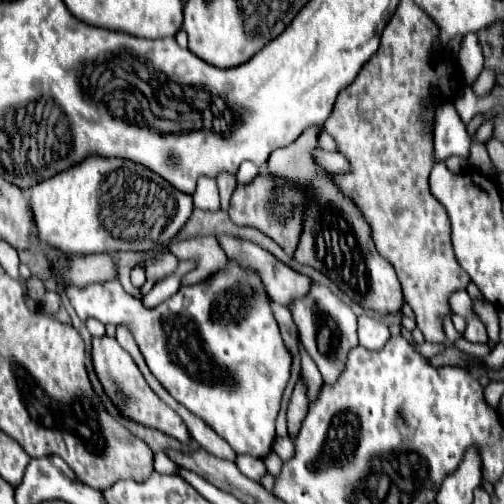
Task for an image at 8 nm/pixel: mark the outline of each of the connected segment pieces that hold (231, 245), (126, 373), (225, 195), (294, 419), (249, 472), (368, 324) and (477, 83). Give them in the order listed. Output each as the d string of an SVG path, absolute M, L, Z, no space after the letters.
M218 236L218 242L222 244L228 258L236 258L246 266L252 266L262 276L262 282L266 284L266 292L270 292L270 298L276 304L290 306L290 302L308 296L312 288L312 280L286 266L258 244L244 242L232 236Z
M98 336L98 338L92 338L92 364L94 364L94 372L96 372L96 378L100 380L102 388L104 388L104 394L112 400L112 404L130 420L146 426L146 428L152 428L152 430L158 430L158 432L164 432L172 438L176 438L178 442L182 444L190 444L190 432L186 428L186 424L182 422L182 418L168 406L164 404L158 394L148 386L148 382L144 380L140 368L134 364L134 360L130 358L130 354L118 346L118 340L116 338L110 338L110 336Z
M220 172L216 176L216 182L218 182L218 188L220 188L220 198L222 198L222 208L226 210L228 208L228 202L230 202L230 196L236 188L236 174L228 174L228 172Z
M302 380L296 384L290 406L288 406L288 436L296 436L304 416L308 412L308 400L306 400L306 388L302 384Z
M238 456L236 462L238 462L238 468L240 468L248 478L252 478L252 480L256 480L256 482L260 482L260 480L264 478L264 474L268 474L264 462L258 460L258 458L252 458L252 456Z
M360 316L358 338L360 338L360 346L364 346L366 350L380 350L390 338L390 330L382 322L376 322L368 316Z
M483 69L478 78L470 85L470 88L476 95L483 97L490 93L494 85L494 72L489 69Z

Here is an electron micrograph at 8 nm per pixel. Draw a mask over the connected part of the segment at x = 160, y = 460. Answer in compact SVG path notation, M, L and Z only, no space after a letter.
M160 452L154 456L154 470L160 474L176 474L178 466L166 454Z

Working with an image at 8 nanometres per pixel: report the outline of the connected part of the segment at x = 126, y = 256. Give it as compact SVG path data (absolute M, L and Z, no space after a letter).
M117 252L114 259L118 262L118 279L126 292L142 300L142 294L139 288L132 285L130 281L131 270L138 265L144 258L140 252Z

